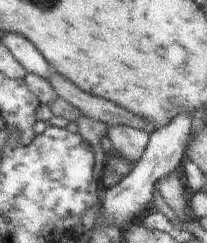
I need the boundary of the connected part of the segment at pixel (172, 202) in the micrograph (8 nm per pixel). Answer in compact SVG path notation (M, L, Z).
M173 174L165 175L158 181L158 193L164 199L166 205L175 211L175 219L173 223L176 227L190 220L185 213L188 205L188 189L177 177Z

